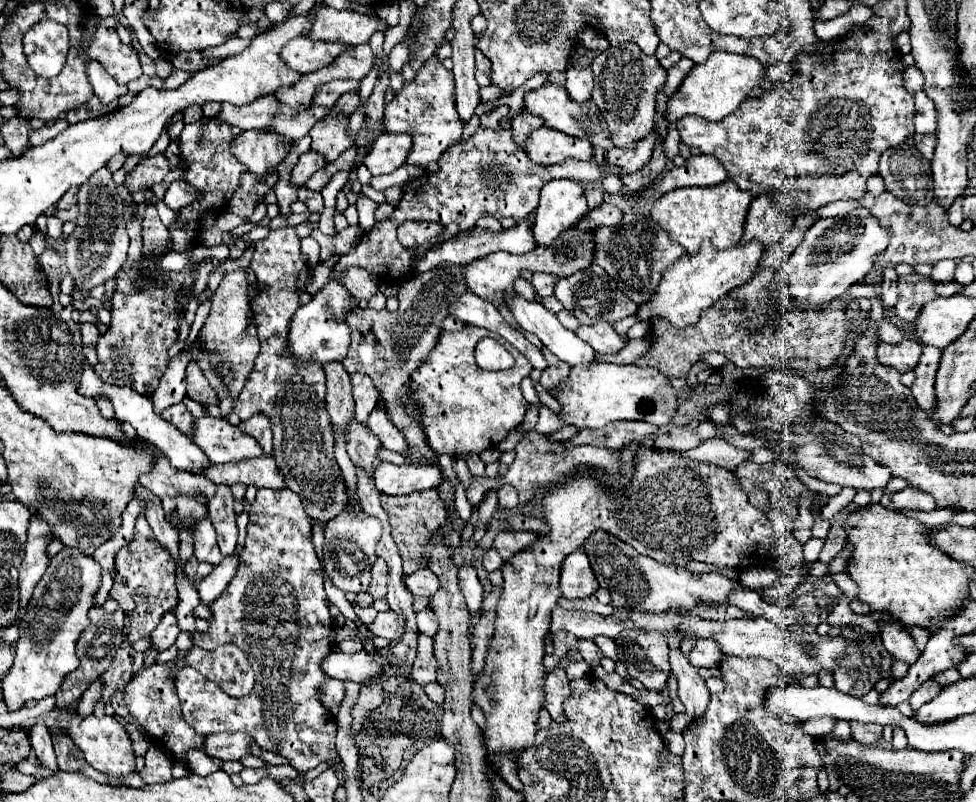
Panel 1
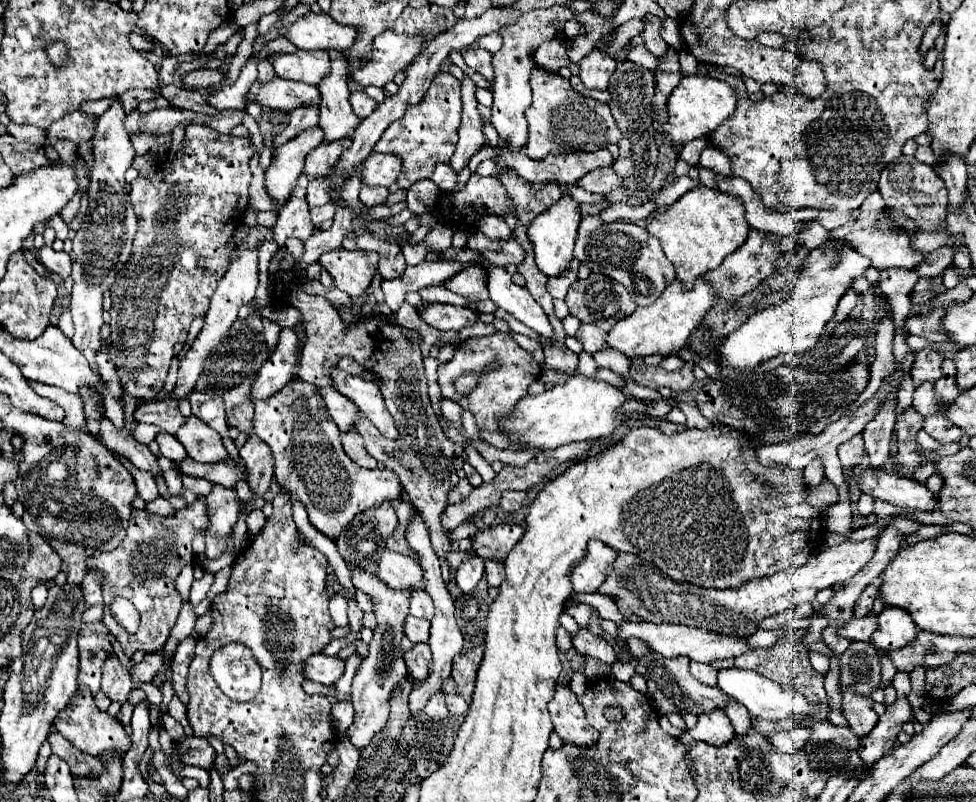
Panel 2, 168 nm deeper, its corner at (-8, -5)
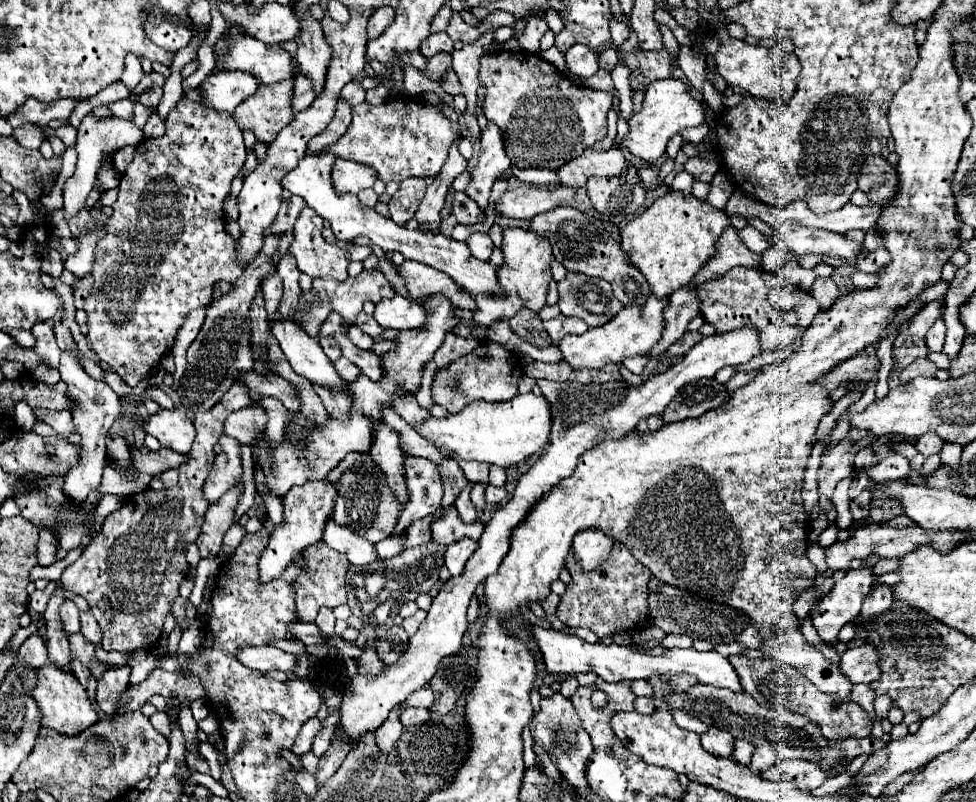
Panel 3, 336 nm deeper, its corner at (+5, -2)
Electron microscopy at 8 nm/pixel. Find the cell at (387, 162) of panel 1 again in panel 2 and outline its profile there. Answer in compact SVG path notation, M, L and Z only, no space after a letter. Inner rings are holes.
M369 154L359 170L365 186L385 186L389 188L401 172L401 160L393 154Z

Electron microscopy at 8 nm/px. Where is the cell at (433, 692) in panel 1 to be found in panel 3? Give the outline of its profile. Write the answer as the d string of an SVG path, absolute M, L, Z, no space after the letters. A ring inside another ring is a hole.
M406 707L402 709L402 725L404 727L410 727L410 725L416 725L416 723L424 723L430 719L430 711L426 707Z

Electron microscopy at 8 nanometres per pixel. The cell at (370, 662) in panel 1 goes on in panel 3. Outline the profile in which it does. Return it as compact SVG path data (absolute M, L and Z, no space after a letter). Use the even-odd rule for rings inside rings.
M268 645L268 647L242 647L242 651L238 651L238 659L242 665L258 669L258 671L280 669L284 673L292 673L298 667L296 655L276 649L272 645Z

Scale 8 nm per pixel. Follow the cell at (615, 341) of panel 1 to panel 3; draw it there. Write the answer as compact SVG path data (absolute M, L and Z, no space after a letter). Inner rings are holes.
M556 317L550 321L544 321L544 327L552 339L552 343L556 345L558 341L562 341L566 335L582 335L584 331L588 331L588 325L582 319L576 317Z

